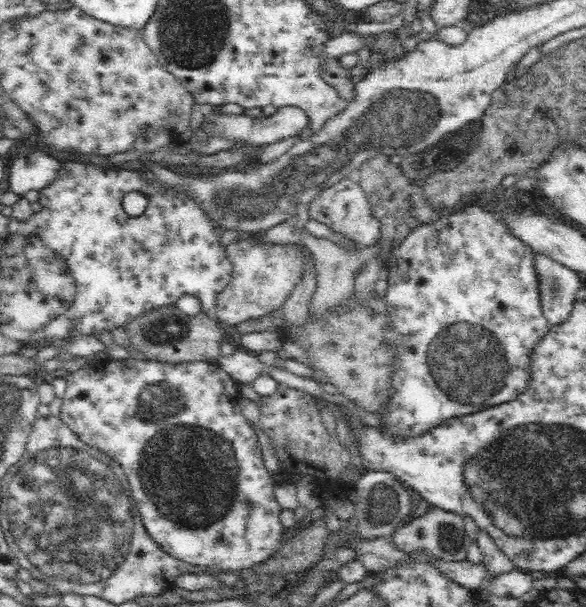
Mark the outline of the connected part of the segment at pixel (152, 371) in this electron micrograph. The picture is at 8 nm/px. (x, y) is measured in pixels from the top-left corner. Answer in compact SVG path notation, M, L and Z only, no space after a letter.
M142 356L125 360L107 359L100 363L86 364L81 369L67 375L65 379L67 380L67 389L60 409L62 421L83 443L99 450L121 467L124 479L129 485L130 497L139 512L142 524L153 541L169 555L213 572L239 574L244 569L267 561L281 545L288 544L285 535L287 529L281 523L281 511L284 509L281 508L277 497L275 497L277 481L273 480L272 474L265 468L261 456L261 446L259 446L257 435L253 431L253 425L243 416L243 409L239 405L239 399L243 398L240 384L225 373L216 362L195 361L173 364L172 362L146 359Z

